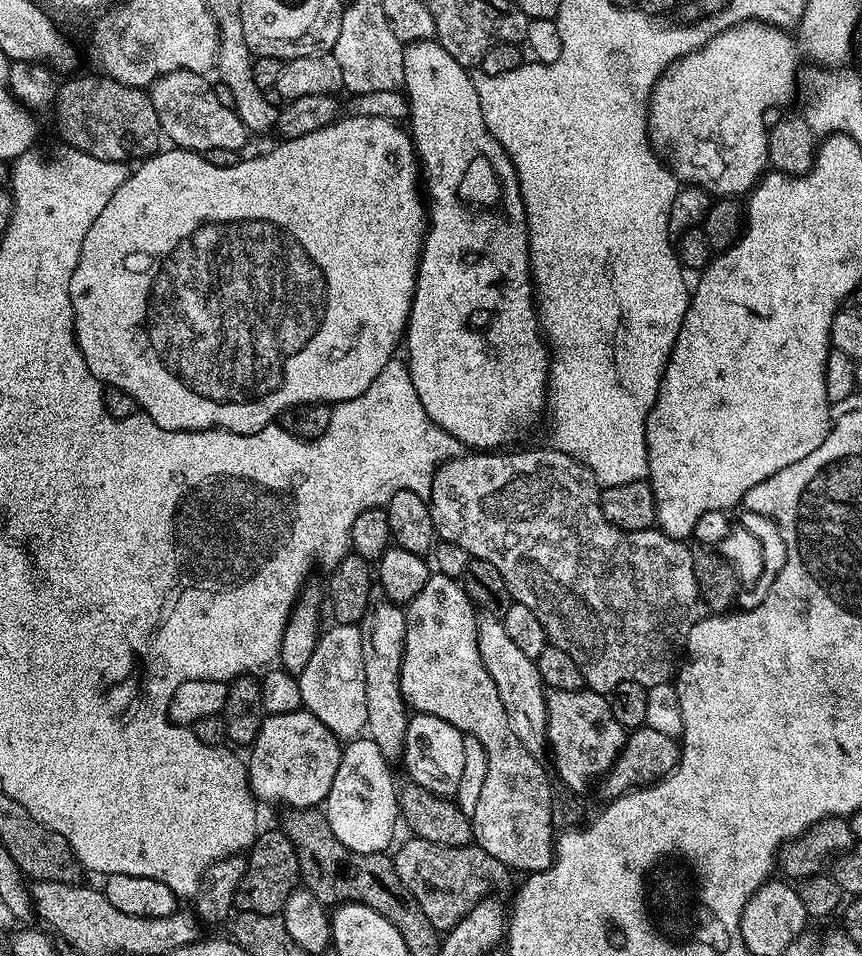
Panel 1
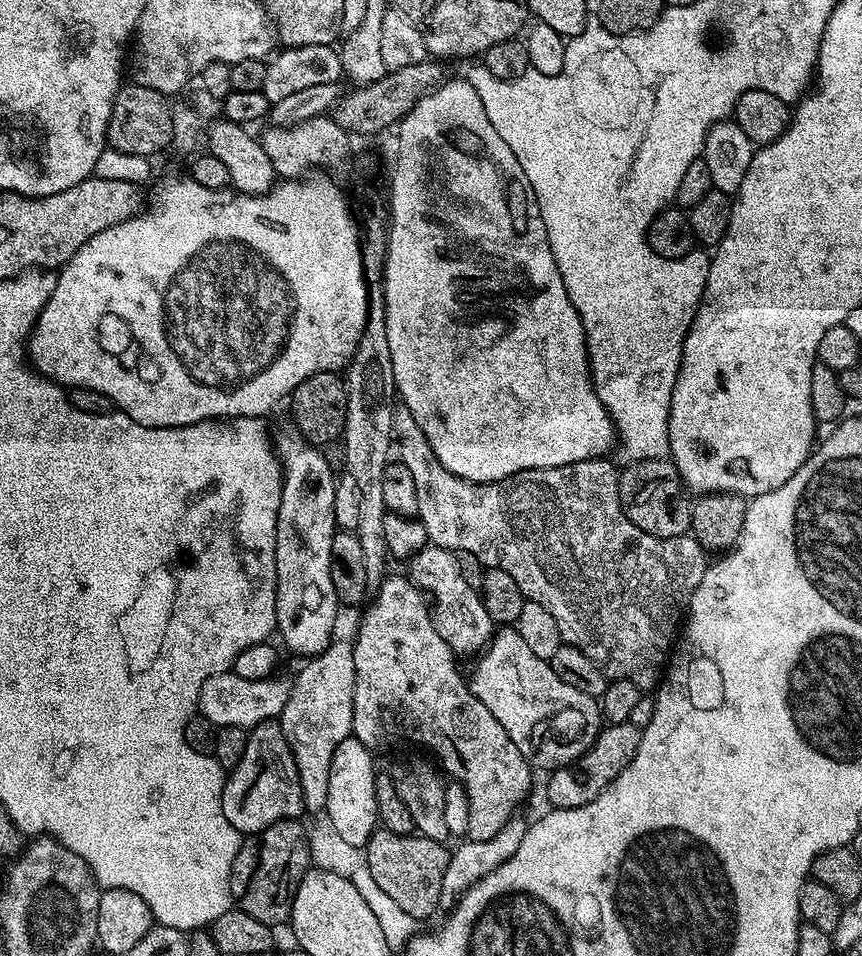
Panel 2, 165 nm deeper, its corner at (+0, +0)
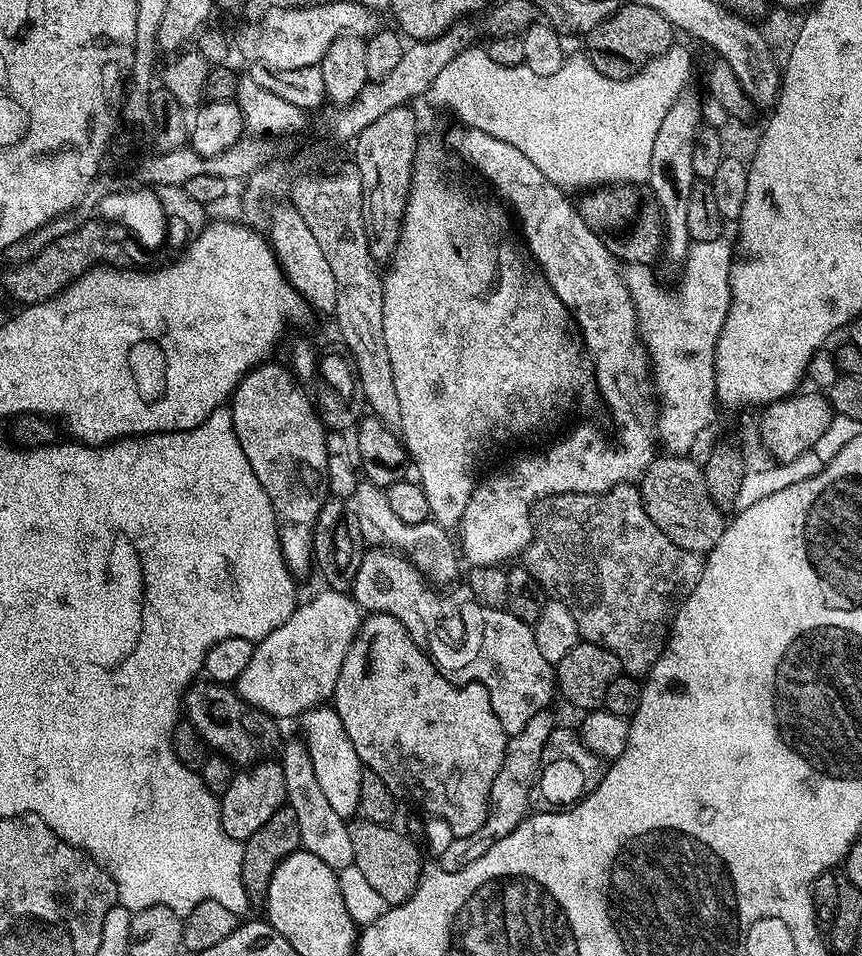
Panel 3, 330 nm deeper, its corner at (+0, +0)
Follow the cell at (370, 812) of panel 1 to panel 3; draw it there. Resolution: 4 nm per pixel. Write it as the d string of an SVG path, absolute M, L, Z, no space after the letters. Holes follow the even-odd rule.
M321 706L312 708L299 717L298 724L304 731L302 742L310 754L310 766L318 778L318 786L322 794L330 802L334 814L352 818L359 813L358 789L362 786L362 774L366 770L358 758L358 750L354 750L354 742L350 742L350 734L346 734L346 726L342 726L342 718L338 718L335 707Z

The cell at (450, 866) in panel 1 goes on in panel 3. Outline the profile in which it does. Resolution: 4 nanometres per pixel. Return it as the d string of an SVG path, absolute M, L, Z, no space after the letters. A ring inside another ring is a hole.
M352 818L347 821L350 834L350 846L354 846L352 863L355 868L362 870L366 882L382 894L382 898L389 906L405 904L414 894L420 881L422 857L416 849L416 844L408 836L403 836L396 826L370 822L363 818Z

